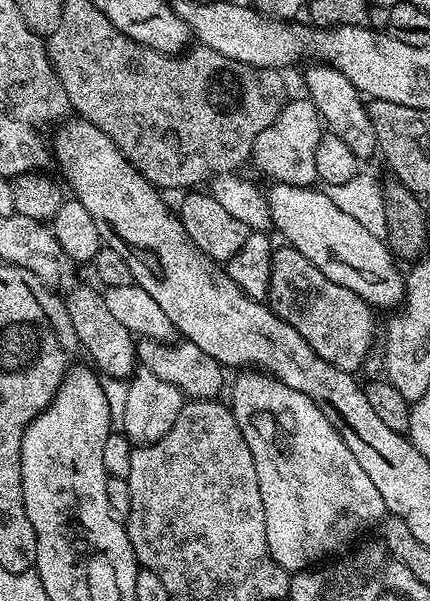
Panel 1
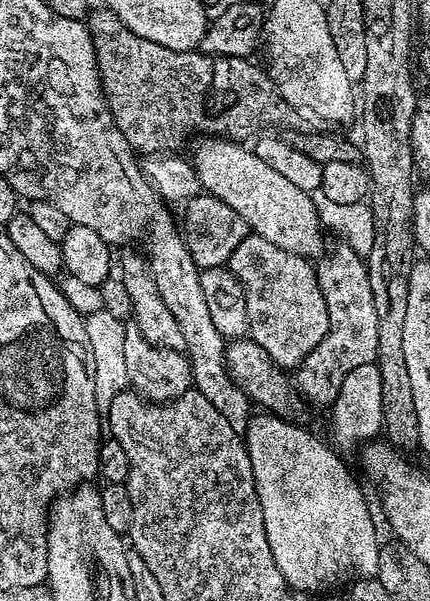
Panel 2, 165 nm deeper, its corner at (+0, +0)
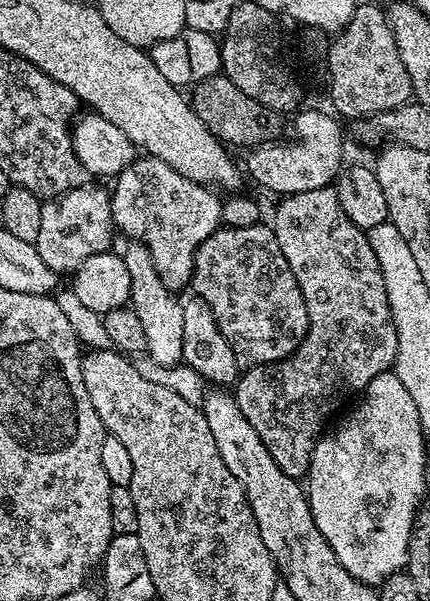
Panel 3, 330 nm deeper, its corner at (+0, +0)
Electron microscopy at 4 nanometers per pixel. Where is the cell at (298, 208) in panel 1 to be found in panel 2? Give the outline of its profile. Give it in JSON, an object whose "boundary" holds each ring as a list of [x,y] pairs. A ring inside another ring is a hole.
{"boundary":[[[204,138],[199,142],[194,163],[203,191],[231,206],[244,219],[251,235],[266,238],[266,242],[305,258],[319,257],[325,251],[326,232],[316,212],[316,201],[309,193],[298,190],[283,174],[270,170],[270,165],[243,143],[223,138]]]}

